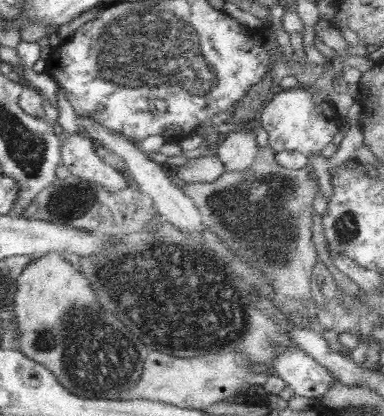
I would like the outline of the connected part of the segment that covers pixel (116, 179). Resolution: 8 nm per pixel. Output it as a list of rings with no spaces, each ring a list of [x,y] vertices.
[[[56,124],[53,128],[61,141],[61,164],[70,171],[71,176],[94,181],[104,186],[104,188],[110,192],[118,192],[119,190],[124,190],[126,187],[129,187],[128,183],[126,183],[125,172],[116,170],[113,166],[106,164],[98,157],[95,151],[97,144],[88,134],[82,131],[81,133],[64,138],[64,136],[62,136],[62,128],[60,128],[59,124]]]

